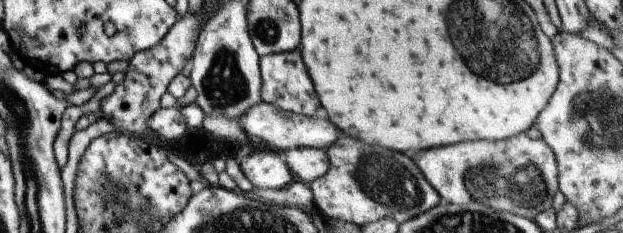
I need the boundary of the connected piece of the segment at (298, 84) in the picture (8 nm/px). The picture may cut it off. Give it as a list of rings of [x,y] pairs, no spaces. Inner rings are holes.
[[[296,47],[288,53],[274,53],[260,58],[260,73],[262,79],[262,102],[276,105],[278,109],[288,113],[312,117],[321,107],[317,93],[304,61],[302,61],[301,47]]]

